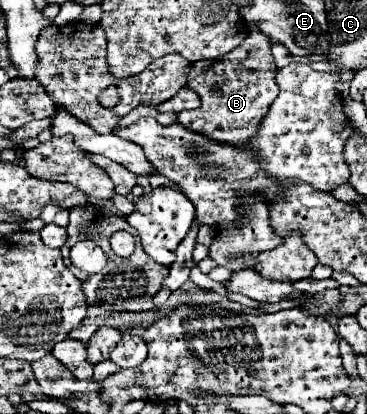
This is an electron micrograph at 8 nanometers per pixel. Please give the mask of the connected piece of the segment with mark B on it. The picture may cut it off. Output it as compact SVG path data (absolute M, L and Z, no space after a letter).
M248 34L244 40L244 46L238 46L236 50L228 52L222 60L216 62L196 62L190 68L188 76L188 88L200 94L202 106L198 110L184 110L178 114L178 122L206 138L212 138L214 142L230 144L236 148L248 146L250 138L258 134L262 118L268 114L270 104L278 96L278 84L276 84L276 64L268 50L268 38L260 34Z

